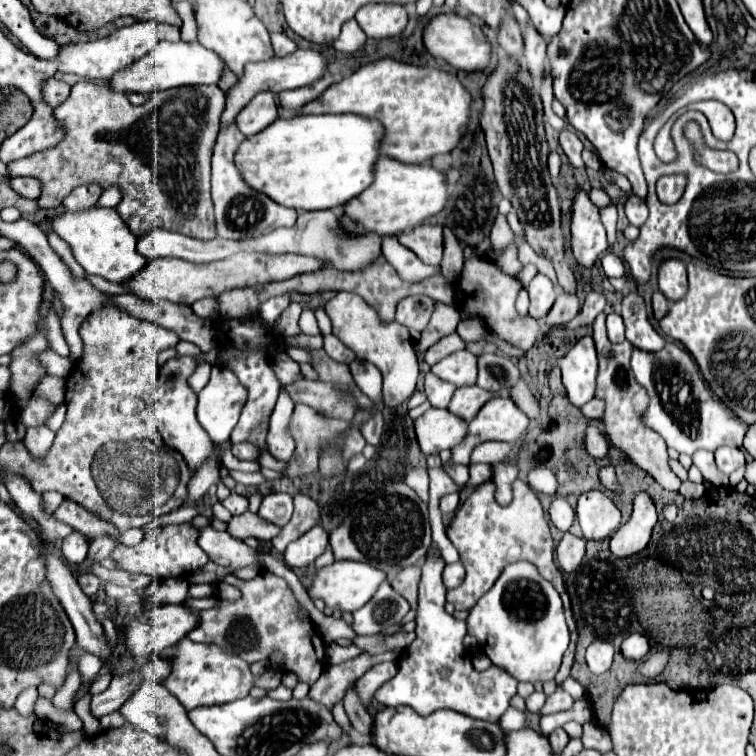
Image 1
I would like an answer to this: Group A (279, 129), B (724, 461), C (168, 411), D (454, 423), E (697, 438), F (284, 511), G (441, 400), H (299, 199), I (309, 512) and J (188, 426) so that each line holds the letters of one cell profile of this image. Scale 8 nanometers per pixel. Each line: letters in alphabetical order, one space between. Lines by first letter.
A H
B
C J
D
E
F
G
I

